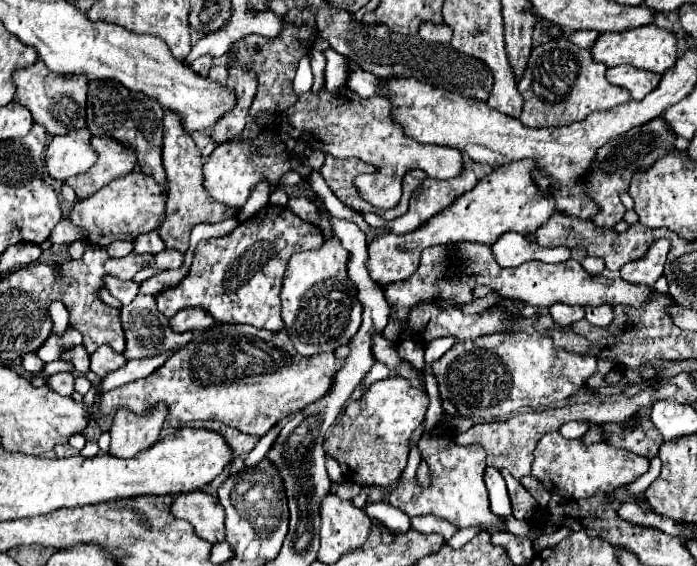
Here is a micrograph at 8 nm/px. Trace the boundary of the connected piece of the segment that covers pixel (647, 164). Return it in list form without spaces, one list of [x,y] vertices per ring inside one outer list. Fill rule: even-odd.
[[[659,116],[641,126],[635,126],[633,130],[609,140],[605,146],[601,146],[595,154],[589,174],[585,174],[585,178],[583,178],[583,194],[591,202],[595,202],[597,210],[599,210],[589,220],[601,228],[613,228],[619,220],[623,220],[625,206],[621,204],[621,194],[629,188],[633,174],[651,168],[657,160],[665,158],[671,150],[675,150],[675,140],[677,140],[677,134],[671,130],[667,120]]]

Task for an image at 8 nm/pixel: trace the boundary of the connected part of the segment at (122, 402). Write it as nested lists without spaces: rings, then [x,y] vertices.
[[[219,324],[219,326],[211,326],[211,328],[203,330],[203,332],[193,332],[193,340],[191,340],[187,346],[183,346],[181,350],[177,350],[163,366],[159,366],[159,368],[157,368],[153,374],[149,374],[147,378],[143,378],[143,380],[133,380],[133,382],[127,382],[127,384],[115,388],[115,390],[103,392],[103,394],[99,396],[99,400],[97,400],[97,404],[99,404],[99,418],[111,416],[111,414],[117,412],[119,408],[127,408],[127,410],[131,410],[133,414],[143,416],[143,414],[151,412],[159,402],[163,402],[163,404],[167,406],[167,418],[165,418],[165,426],[163,426],[163,428],[183,428],[183,426],[185,426],[187,422],[191,422],[191,420],[219,420],[219,422],[223,422],[223,424],[235,426],[235,428],[239,428],[239,430],[243,430],[243,432],[247,432],[247,434],[263,436],[263,434],[267,434],[281,418],[287,418],[287,416],[291,416],[291,414],[297,414],[297,412],[301,412],[305,406],[309,406],[309,404],[313,404],[313,402],[325,398],[325,396],[329,394],[331,386],[333,386],[333,376],[335,376],[335,372],[337,372],[343,364],[345,364],[345,360],[343,360],[343,358],[337,358],[333,352],[315,354],[315,356],[309,356],[309,358],[297,354],[297,350],[293,348],[293,342],[289,340],[289,336],[287,336],[285,330],[281,330],[281,332],[269,332],[269,330],[253,328],[253,326],[249,326],[249,324]]]

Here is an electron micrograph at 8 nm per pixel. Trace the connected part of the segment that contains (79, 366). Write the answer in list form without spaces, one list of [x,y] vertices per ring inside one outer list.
[[[73,346],[73,348],[65,350],[61,354],[61,360],[71,362],[79,374],[85,374],[89,370],[89,354],[87,354],[87,350],[83,346]]]

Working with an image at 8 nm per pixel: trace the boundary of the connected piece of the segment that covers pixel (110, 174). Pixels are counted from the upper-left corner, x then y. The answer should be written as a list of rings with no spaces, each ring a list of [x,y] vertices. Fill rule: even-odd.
[[[91,138],[91,148],[97,152],[97,162],[77,178],[65,180],[75,192],[79,200],[89,198],[99,188],[109,184],[113,178],[129,174],[137,166],[137,158],[133,150],[113,142],[111,138]]]

